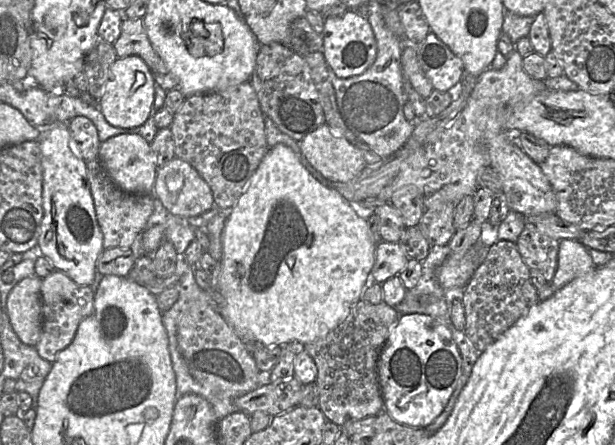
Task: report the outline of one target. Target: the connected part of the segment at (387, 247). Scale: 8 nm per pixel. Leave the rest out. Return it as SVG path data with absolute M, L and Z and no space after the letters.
M380 242L375 251L375 263L371 270L373 282L382 284L398 275L407 265L409 258L398 242Z

